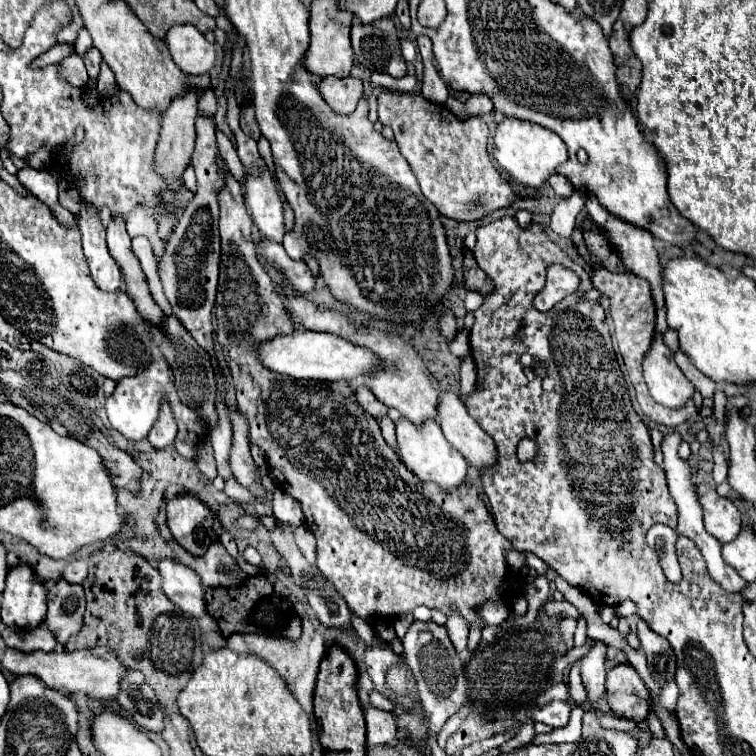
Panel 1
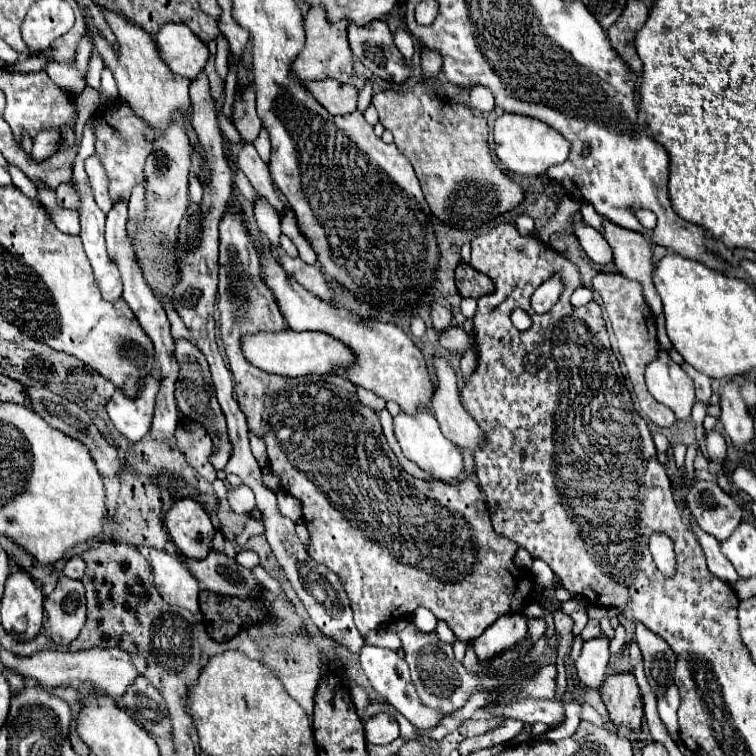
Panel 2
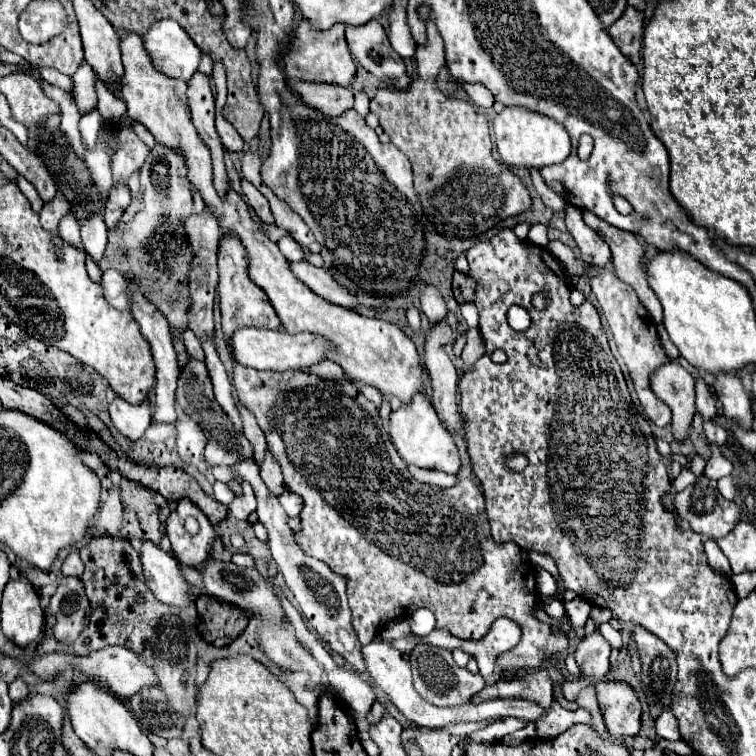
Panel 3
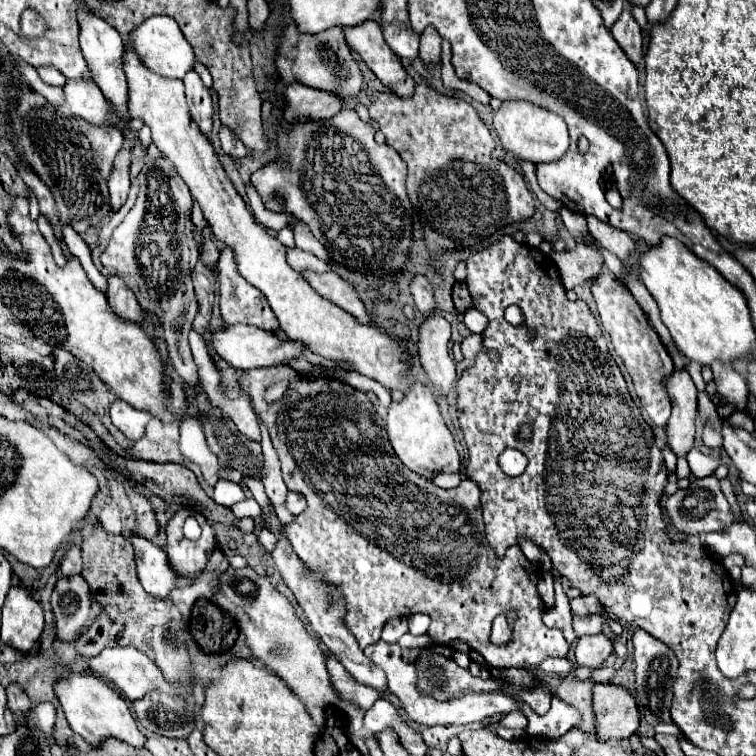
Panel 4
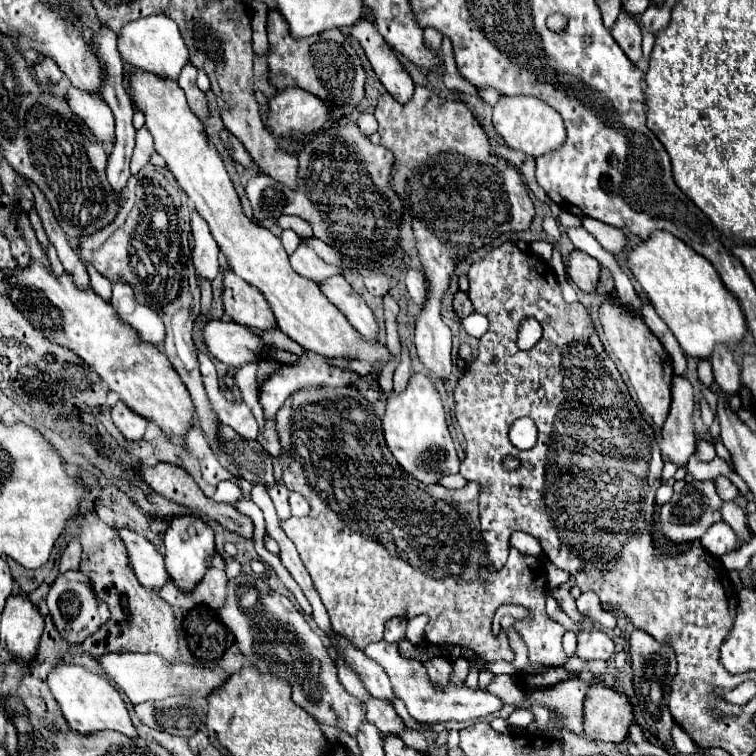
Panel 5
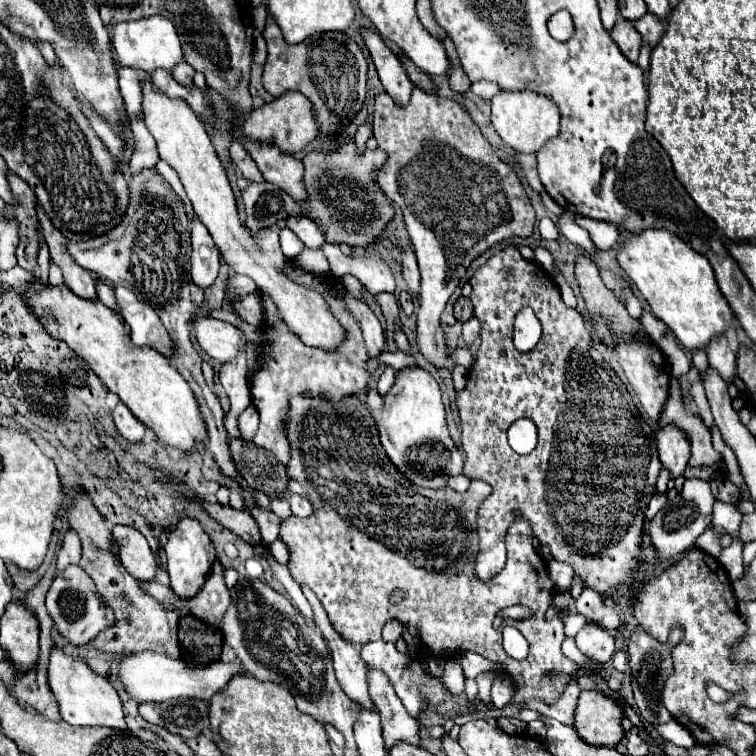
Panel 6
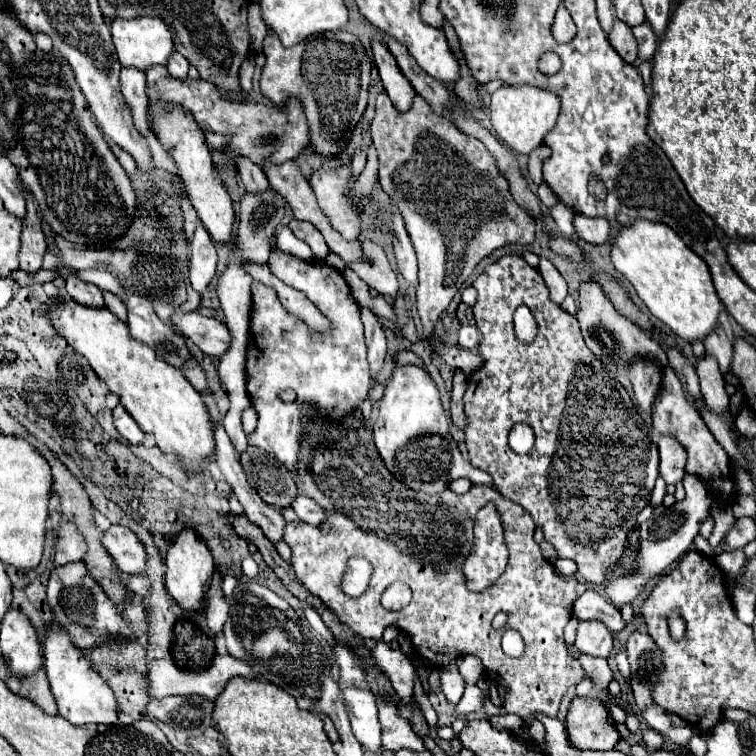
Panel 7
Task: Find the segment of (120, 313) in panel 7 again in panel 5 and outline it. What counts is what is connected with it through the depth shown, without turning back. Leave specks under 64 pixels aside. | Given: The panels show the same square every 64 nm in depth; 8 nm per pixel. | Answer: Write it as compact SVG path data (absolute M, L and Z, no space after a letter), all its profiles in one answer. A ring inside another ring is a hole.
M82 260L86 270L88 270L88 276L90 276L90 286L94 288L96 294L100 294L106 302L110 300L110 294L112 294L112 282L108 278L104 278L92 264L88 264L86 260Z

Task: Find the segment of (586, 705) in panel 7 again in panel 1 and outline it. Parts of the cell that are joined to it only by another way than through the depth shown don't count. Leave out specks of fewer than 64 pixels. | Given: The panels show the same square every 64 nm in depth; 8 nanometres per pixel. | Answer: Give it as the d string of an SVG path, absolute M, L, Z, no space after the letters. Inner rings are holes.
M630 662L616 664L606 678L606 700L610 708L624 718L646 720L650 712L650 690L630 666Z

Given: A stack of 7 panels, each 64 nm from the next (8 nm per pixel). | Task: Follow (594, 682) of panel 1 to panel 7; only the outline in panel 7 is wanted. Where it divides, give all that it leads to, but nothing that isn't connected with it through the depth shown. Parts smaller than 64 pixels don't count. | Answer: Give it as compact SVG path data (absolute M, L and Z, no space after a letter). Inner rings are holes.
M588 620L588 622L582 622L578 626L578 634L576 634L574 644L584 654L598 656L598 658L608 658L610 652L612 652L614 636L602 622Z

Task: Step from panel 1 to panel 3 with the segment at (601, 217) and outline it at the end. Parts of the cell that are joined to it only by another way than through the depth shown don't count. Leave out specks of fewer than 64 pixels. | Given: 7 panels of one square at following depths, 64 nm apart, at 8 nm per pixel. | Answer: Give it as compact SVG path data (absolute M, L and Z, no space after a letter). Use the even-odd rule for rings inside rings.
M582 210L582 216L584 216L584 222L586 222L592 230L596 230L596 232L602 236L602 240L610 246L610 250L612 250L612 264L614 264L616 276L618 276L622 282L630 284L630 286L636 290L640 302L642 302L642 304L646 306L646 310L652 314L654 322L656 322L656 324L662 322L662 306L660 306L660 300L656 298L654 290L648 286L646 260L644 260L644 242L642 242L636 234L632 234L632 232L624 232L624 230L620 230L620 228L610 226L608 222L604 222L602 218L598 218L598 216L592 214L590 210Z

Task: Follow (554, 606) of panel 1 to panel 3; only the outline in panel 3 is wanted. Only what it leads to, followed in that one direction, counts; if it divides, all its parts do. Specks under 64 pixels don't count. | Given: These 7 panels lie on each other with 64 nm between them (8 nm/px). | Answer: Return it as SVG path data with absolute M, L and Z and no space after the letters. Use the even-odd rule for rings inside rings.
M574 598L570 602L564 602L564 608L566 608L566 614L568 618L572 620L572 628L580 628L586 624L588 620L588 614L590 614L590 602L584 600L584 598Z

